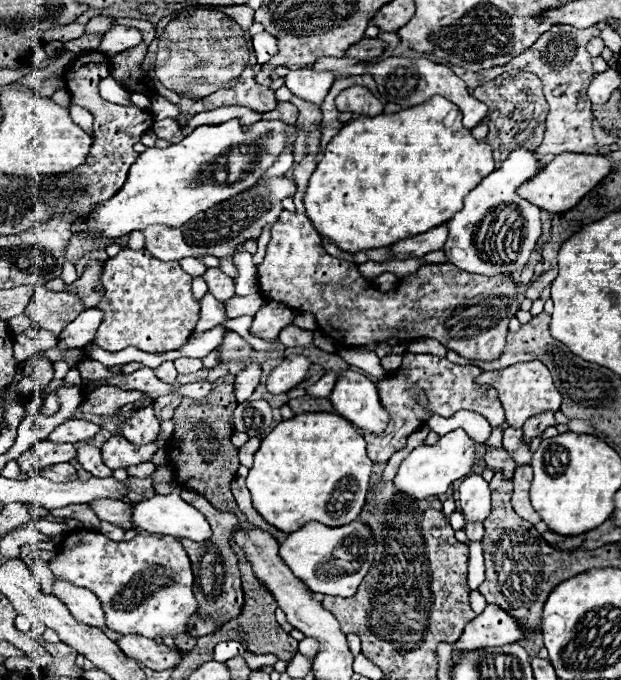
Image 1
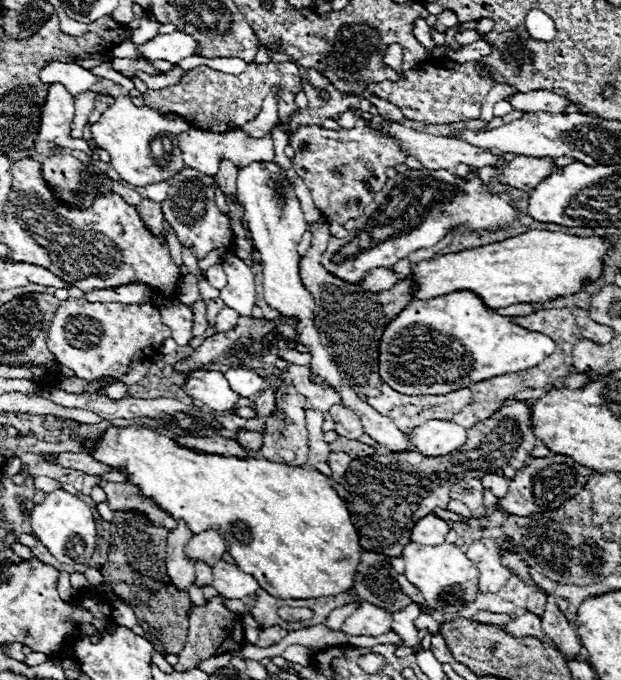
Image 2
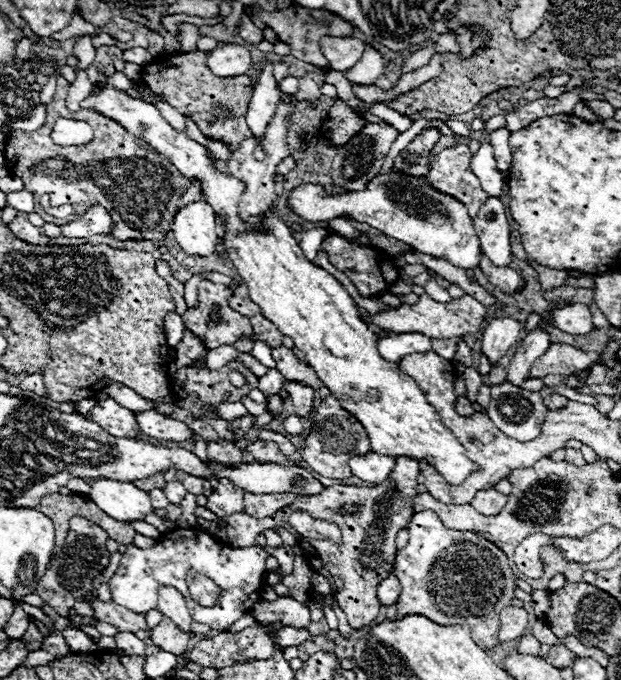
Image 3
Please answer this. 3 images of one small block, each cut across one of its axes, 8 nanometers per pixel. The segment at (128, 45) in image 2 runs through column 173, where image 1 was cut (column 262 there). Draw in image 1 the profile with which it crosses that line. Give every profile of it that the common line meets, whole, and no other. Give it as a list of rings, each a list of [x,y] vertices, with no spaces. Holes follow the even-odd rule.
[[[268,32],[254,34],[252,46],[254,46],[254,54],[258,60],[270,60],[274,54],[278,54],[278,40],[270,36]]]

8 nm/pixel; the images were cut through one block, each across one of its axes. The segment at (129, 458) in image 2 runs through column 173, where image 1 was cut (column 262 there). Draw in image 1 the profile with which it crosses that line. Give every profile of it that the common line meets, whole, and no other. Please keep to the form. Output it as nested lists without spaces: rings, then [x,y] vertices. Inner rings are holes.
[[[302,412],[290,420],[280,422],[262,442],[254,454],[254,466],[246,478],[246,486],[252,494],[252,502],[262,514],[262,518],[274,524],[278,530],[290,534],[304,524],[316,520],[326,526],[348,524],[356,520],[362,512],[368,480],[372,474],[374,462],[370,462],[366,454],[366,442],[360,430],[344,420],[336,412]]]

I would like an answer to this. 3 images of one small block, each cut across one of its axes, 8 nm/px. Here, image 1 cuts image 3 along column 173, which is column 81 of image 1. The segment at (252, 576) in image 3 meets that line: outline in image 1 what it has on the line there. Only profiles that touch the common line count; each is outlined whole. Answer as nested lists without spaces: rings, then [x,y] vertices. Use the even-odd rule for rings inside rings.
[[[76,530],[64,538],[64,546],[58,550],[58,556],[49,561],[49,568],[58,578],[68,578],[72,584],[88,588],[94,592],[104,608],[106,626],[118,634],[140,634],[146,638],[176,638],[178,634],[186,634],[188,620],[198,612],[198,600],[192,592],[194,576],[190,568],[188,554],[184,546],[170,536],[142,536],[128,542],[112,542],[100,532]]]

